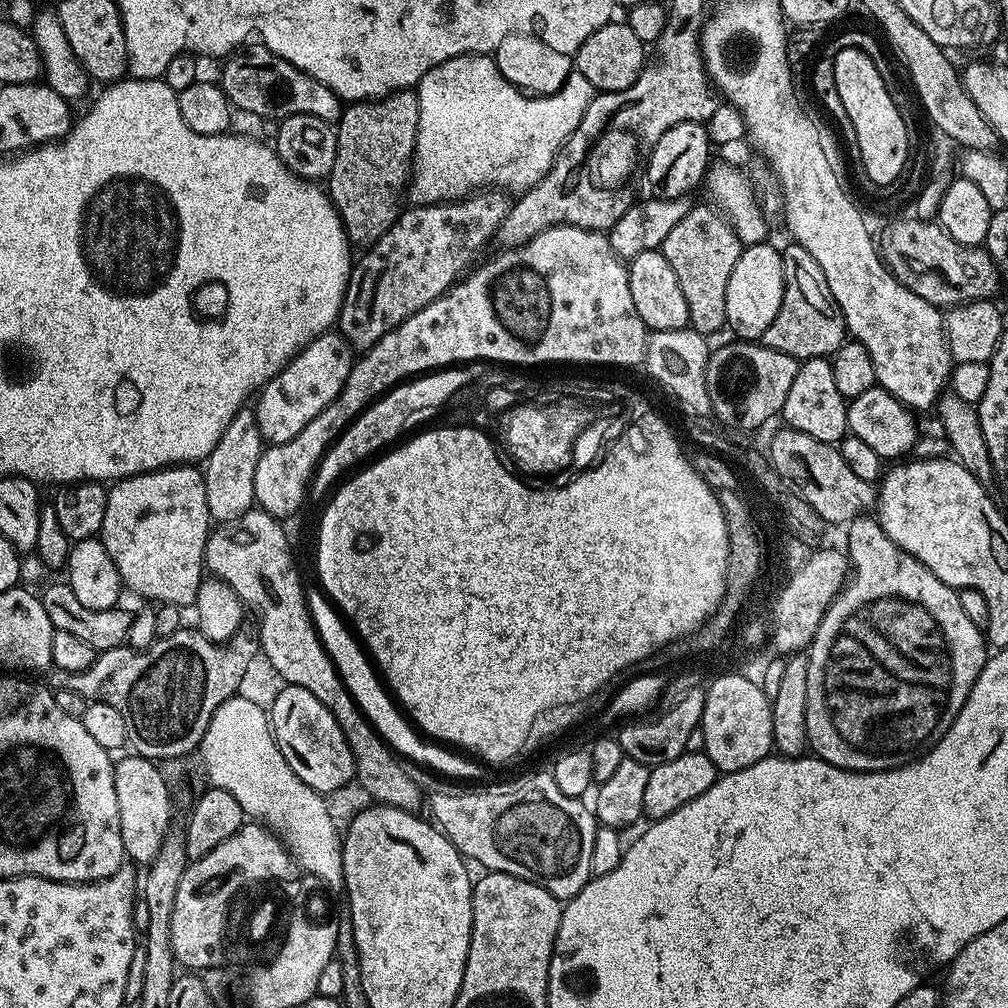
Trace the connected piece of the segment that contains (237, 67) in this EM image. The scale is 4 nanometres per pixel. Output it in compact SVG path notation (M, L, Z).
M255 47L249 52L237 51L224 68L222 87L232 106L250 110L268 122L279 122L287 116L298 114L310 114L314 118L322 118L329 122L339 121L342 101L334 94L334 90L330 90L330 86L298 70L298 66L294 66L286 58L276 56L268 48Z

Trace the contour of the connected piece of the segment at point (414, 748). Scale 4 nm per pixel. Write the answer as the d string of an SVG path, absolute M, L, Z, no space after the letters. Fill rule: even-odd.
M309 591L307 597L308 610L312 614L313 624L316 625L316 633L320 635L320 640L324 644L324 649L328 651L328 657L332 660L332 665L336 668L336 672L342 678L344 685L347 686L350 695L356 699L356 705L364 713L368 723L384 737L385 741L401 757L409 756L410 759L417 760L420 764L425 764L423 766L425 769L431 770L436 774L445 772L448 776L461 776L464 780L474 779L479 774L479 766L481 767L481 765L475 759L465 758L463 755L457 754L439 743L425 742L422 739L421 733L409 723L405 713L397 707L393 697L386 691L373 661L366 655L361 641L350 631L349 625L342 619L341 613L334 607L331 599L323 591L315 591ZM455 754L461 757L455 756ZM463 758L468 760L463 760Z

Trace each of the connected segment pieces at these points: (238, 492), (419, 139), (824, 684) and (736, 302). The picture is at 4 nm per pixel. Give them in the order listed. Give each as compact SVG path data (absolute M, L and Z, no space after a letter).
M245 406L233 418L230 426L226 426L222 438L218 438L218 446L214 446L202 468L206 482L206 506L208 515L213 521L236 520L242 514L253 511L256 499L254 470L258 468L261 451L262 441L256 425L255 411Z
M467 54L458 57L452 57L448 61L434 66L429 72L421 78L418 85L418 95L420 97L420 113L418 114L418 130L416 131L416 152L412 155L412 167L410 169L410 183L406 188L407 199L412 199L413 205L421 204L447 204L449 202L459 201L461 198L467 198L477 190L505 190L509 188L515 194L523 194L528 189L542 179L555 161L555 155L558 154L559 148L567 141L575 128L582 120L583 112L586 106L594 104L594 89L582 74L573 71L567 78L566 82L553 96L537 96L535 94L525 94L521 89L510 81L500 71L496 65L495 59L491 55L473 55Z
M868 514L858 516L846 526L846 532L848 532L846 552L850 557L854 575L847 587L836 597L836 601L826 610L826 614L818 626L818 634L814 634L812 643L806 649L808 657L808 673L806 674L808 748L819 759L830 762L839 768L845 768L848 772L885 772L888 768L899 768L901 764L923 756L946 734L946 730L952 725L954 718L958 718L958 710L962 710L974 682L978 682L978 674L982 674L984 663L990 655L990 648L982 629L974 626L966 618L966 613L963 612L960 605L959 591L938 579L931 570L922 566L922 562L918 562L918 558L906 554L906 550L898 547L884 533L879 519Z
M772 242L750 245L740 253L734 262L730 282L726 282L726 324L732 327L733 337L744 342L756 342L764 337L770 322L778 318L784 293L783 251Z

